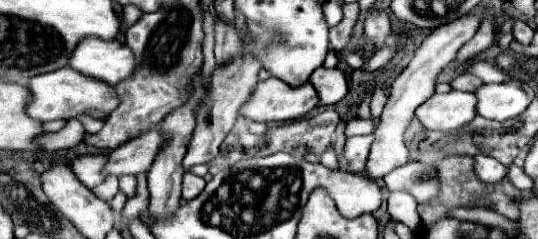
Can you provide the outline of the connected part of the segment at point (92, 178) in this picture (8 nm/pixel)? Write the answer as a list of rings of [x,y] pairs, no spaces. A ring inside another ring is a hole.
[[[78,155],[72,159],[70,167],[88,189],[94,189],[104,181],[104,161],[108,161],[106,155],[100,155],[98,159],[86,159],[84,155]]]

